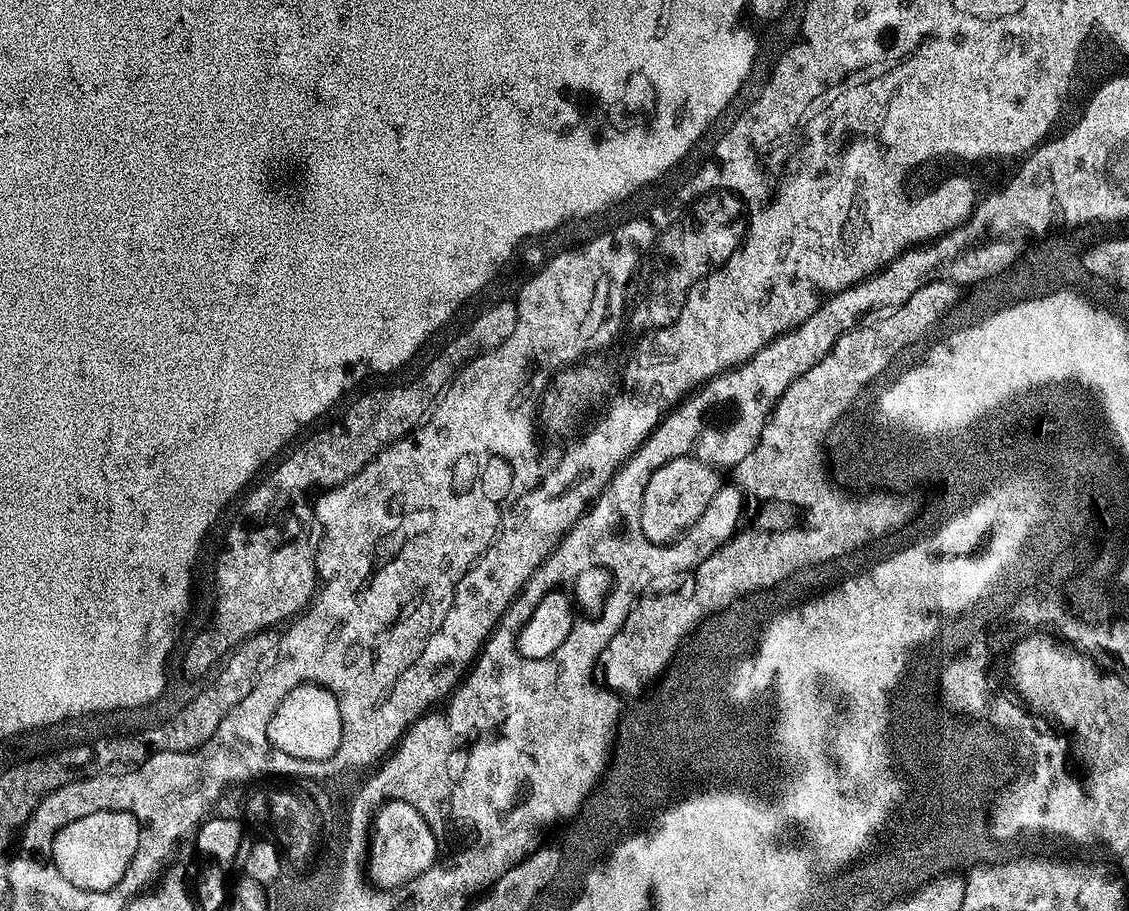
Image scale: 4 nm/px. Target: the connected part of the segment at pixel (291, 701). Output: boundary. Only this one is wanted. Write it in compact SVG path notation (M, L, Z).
M298 686L281 695L278 708L268 719L267 736L272 746L308 761L333 756L340 744L340 712L333 694L324 686Z

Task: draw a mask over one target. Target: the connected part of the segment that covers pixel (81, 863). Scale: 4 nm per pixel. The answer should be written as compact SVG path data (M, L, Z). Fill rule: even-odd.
M105 810L86 814L86 818L78 818L70 822L54 838L52 861L58 870L74 886L85 888L87 892L116 890L135 873L134 862L138 862L145 833L140 833L142 820L134 814Z

